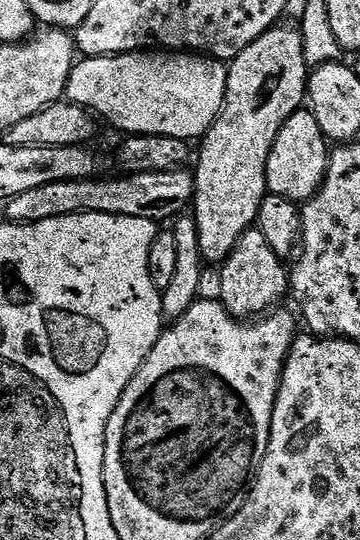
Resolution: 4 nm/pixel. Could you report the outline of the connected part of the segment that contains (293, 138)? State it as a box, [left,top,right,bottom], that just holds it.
[267,108,330,204]

